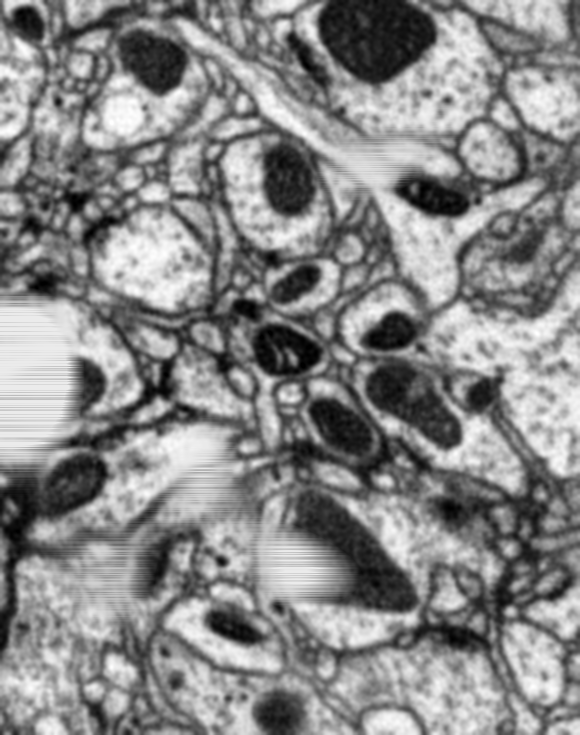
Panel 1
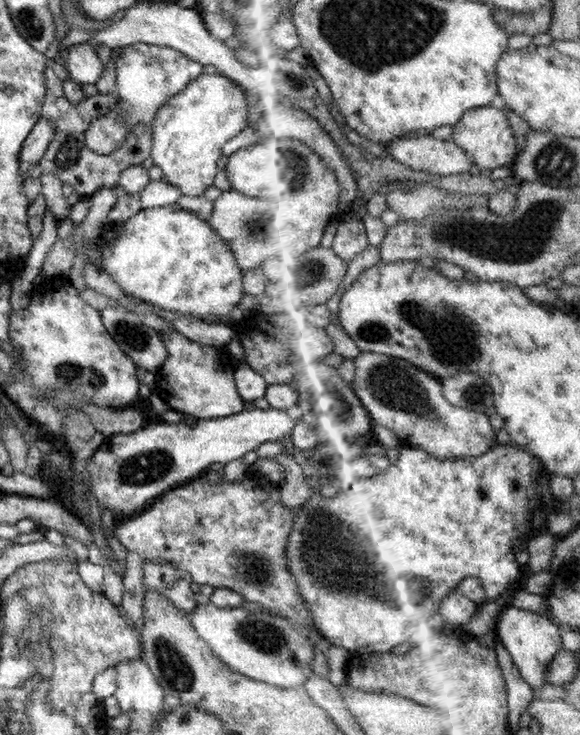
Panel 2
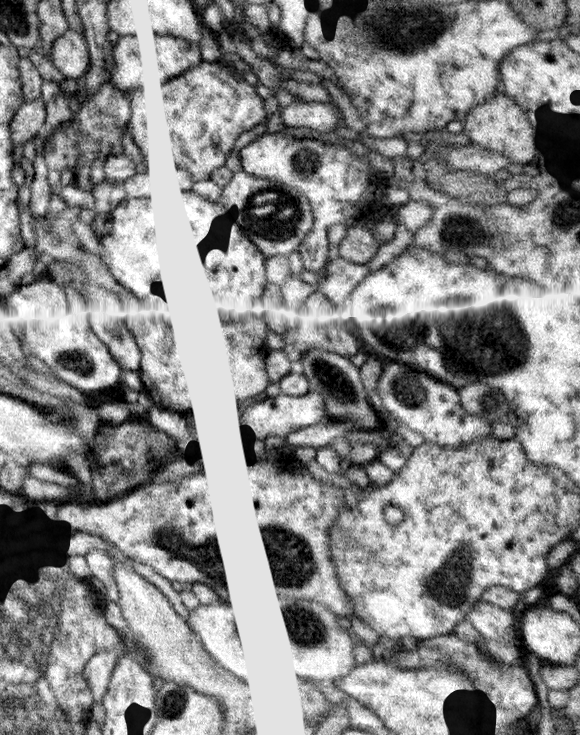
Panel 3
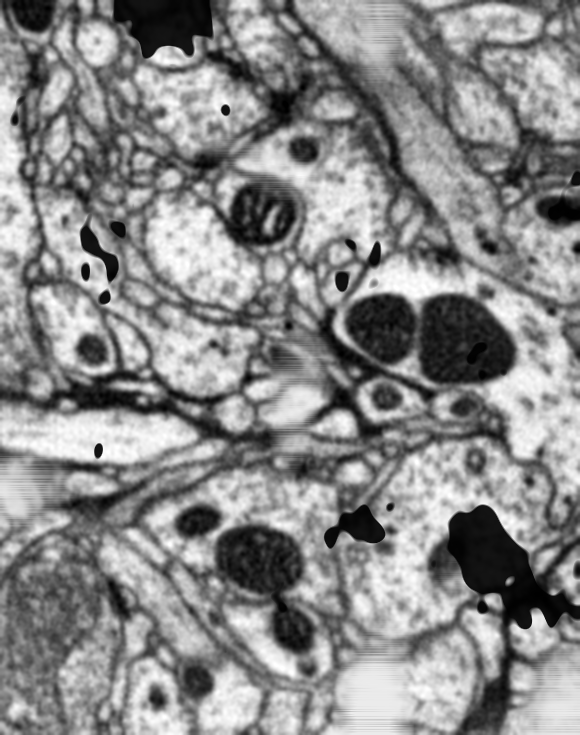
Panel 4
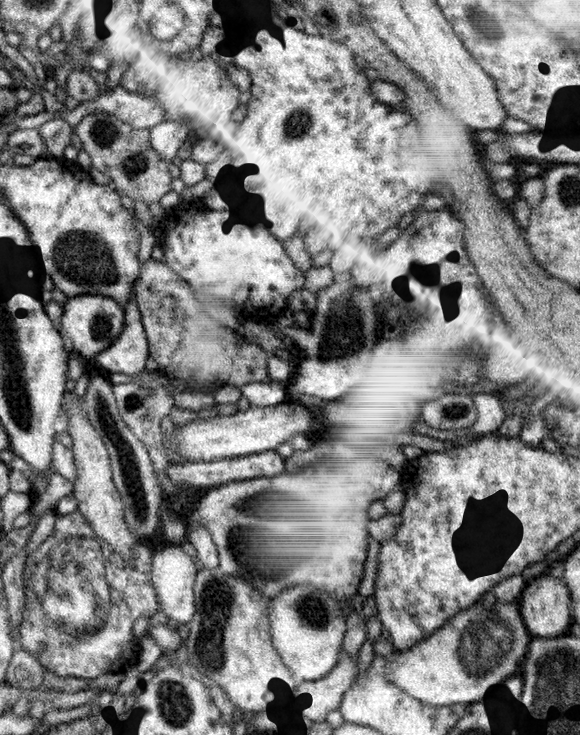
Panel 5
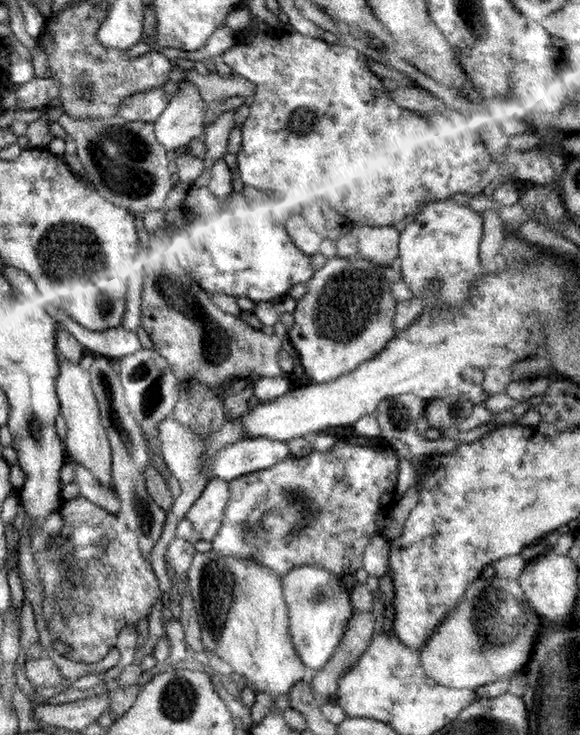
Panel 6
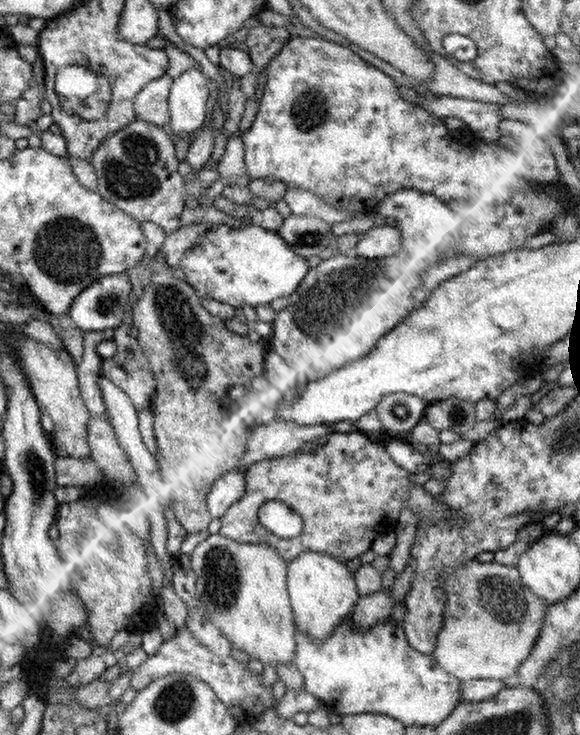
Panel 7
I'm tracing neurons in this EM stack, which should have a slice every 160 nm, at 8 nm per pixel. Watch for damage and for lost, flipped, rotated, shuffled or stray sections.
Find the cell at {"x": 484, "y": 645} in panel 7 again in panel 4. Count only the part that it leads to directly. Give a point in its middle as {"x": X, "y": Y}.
{"x": 434, "y": 687}

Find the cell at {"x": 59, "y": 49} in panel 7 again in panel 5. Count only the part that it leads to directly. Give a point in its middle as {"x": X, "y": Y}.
{"x": 145, "y": 76}

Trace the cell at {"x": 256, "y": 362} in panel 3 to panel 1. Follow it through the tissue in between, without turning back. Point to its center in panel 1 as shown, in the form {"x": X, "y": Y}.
{"x": 197, "y": 380}

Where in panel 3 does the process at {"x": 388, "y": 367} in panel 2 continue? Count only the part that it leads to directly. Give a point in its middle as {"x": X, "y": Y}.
{"x": 426, "y": 406}

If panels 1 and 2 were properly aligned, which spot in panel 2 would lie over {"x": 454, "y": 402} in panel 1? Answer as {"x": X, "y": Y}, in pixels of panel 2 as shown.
{"x": 452, "y": 396}

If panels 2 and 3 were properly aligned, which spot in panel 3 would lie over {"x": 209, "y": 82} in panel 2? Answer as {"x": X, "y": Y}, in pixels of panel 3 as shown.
{"x": 206, "y": 75}

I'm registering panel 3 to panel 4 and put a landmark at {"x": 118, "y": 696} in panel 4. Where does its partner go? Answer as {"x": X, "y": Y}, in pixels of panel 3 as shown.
{"x": 103, "y": 700}

